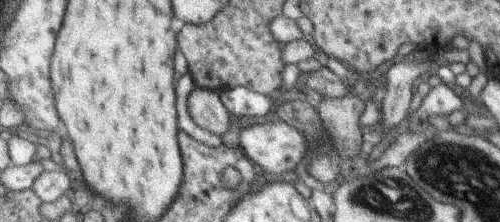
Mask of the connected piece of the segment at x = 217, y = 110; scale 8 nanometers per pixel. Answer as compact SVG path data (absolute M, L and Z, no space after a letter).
M194 87L186 99L187 113L193 126L208 130L217 137L230 130L230 117L218 93Z

